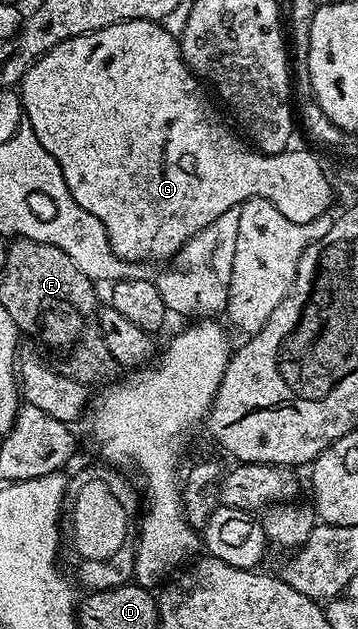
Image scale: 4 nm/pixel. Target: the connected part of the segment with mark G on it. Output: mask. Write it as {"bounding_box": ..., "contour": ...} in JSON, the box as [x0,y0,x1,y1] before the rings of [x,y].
{"bounding_box":[17,20,331,264],"contour":[[[129,20],[121,24],[113,24],[109,28],[101,28],[97,32],[73,36],[41,55],[23,73],[23,81],[17,87],[17,93],[22,99],[26,125],[31,126],[37,140],[41,140],[41,148],[45,148],[45,152],[49,152],[49,156],[53,156],[53,160],[59,162],[63,179],[73,200],[77,200],[77,204],[81,204],[81,208],[85,208],[85,212],[97,216],[97,220],[101,220],[101,224],[105,224],[113,252],[124,258],[126,262],[142,264],[142,262],[164,261],[163,263],[166,263],[178,254],[179,249],[194,234],[201,232],[201,228],[213,224],[213,220],[217,220],[217,216],[221,216],[221,212],[229,212],[229,208],[234,206],[241,207],[250,198],[267,198],[280,210],[282,216],[288,217],[293,224],[297,225],[309,224],[322,214],[328,213],[331,210],[331,182],[327,179],[322,164],[311,155],[312,151],[310,149],[303,151],[282,150],[280,154],[261,154],[248,145],[238,133],[235,135],[219,119],[219,114],[215,111],[216,103],[210,97],[208,97],[209,99],[203,98],[204,87],[201,85],[200,79],[196,78],[191,69],[183,63],[183,54],[179,50],[176,35],[174,33],[171,35],[163,26],[166,25],[160,24],[158,21]]]}

